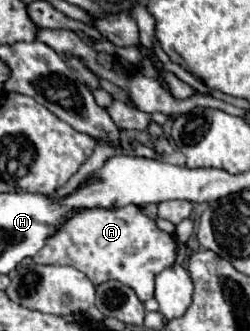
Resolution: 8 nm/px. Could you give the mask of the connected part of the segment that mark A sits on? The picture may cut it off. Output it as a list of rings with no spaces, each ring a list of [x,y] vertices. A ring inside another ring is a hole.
[[[137,205],[121,209],[77,209],[61,227],[47,237],[45,247],[33,257],[43,265],[71,265],[83,271],[93,285],[109,279],[117,279],[129,285],[141,301],[153,297],[155,275],[175,263],[173,235],[161,231],[151,217],[147,217]]]

